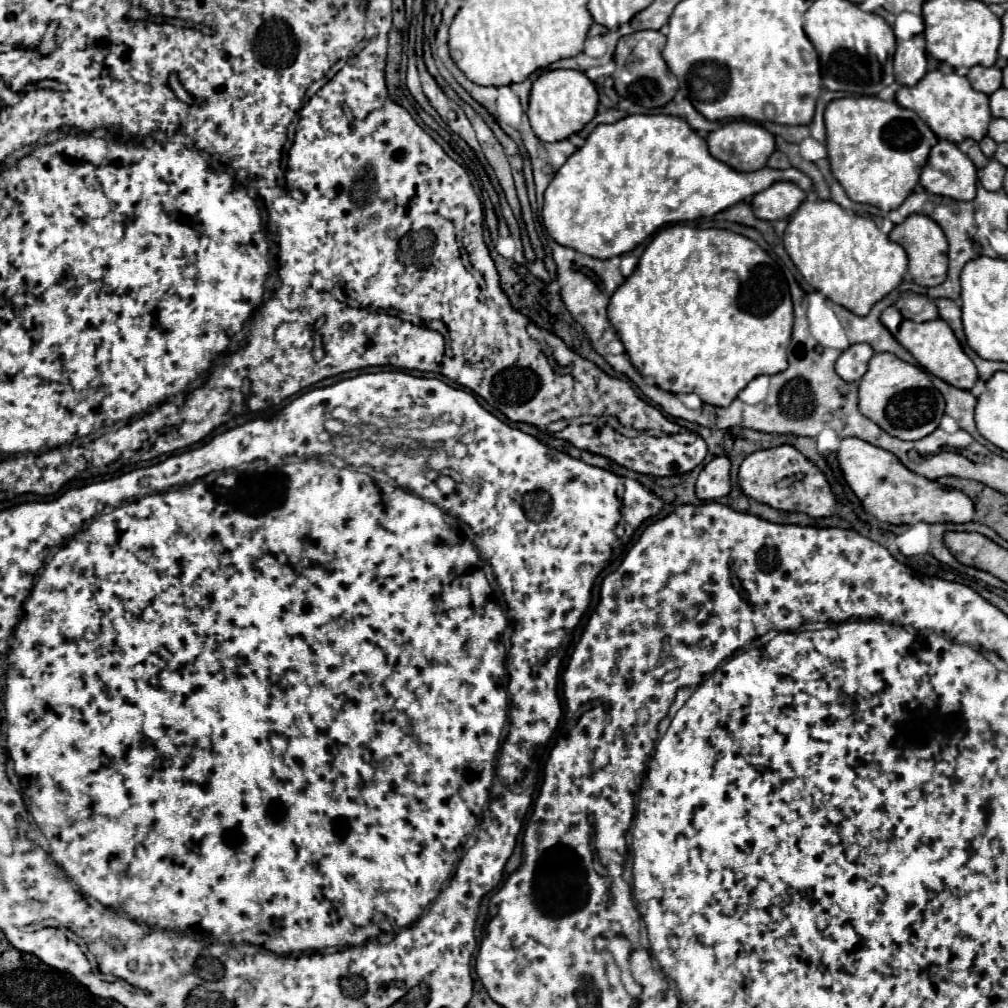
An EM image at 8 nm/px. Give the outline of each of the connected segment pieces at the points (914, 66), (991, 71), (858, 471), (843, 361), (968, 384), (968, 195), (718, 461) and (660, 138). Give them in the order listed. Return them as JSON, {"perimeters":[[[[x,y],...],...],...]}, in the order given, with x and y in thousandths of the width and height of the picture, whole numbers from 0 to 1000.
{"perimeters":[[[[916,35],[902,41],[890,41],[888,53],[888,80],[892,84],[908,84],[920,72],[920,53]]],[[[963,66],[959,72],[959,78],[967,90],[983,94],[993,86],[993,68],[991,66]]],[[[850,434],[834,436],[830,445],[832,465],[836,467],[838,479],[844,483],[848,493],[852,495],[858,509],[866,511],[870,517],[886,519],[886,521],[906,521],[912,517],[918,519],[959,519],[967,511],[965,497],[949,487],[932,481],[930,477],[916,475],[908,471],[888,455],[888,451],[856,438]]],[[[850,340],[844,342],[842,346],[838,346],[834,350],[834,354],[828,360],[828,368],[830,372],[840,378],[840,380],[850,380],[862,362],[862,356],[866,354],[866,346],[860,340]]],[[[926,316],[926,318],[916,318],[916,320],[908,320],[908,318],[896,318],[892,328],[888,330],[888,336],[910,356],[910,360],[922,368],[924,372],[939,378],[945,384],[951,386],[963,386],[969,378],[969,368],[965,358],[955,350],[951,338],[947,336],[943,324],[936,318],[936,316]]],[[[932,140],[924,148],[912,182],[926,193],[943,195],[947,199],[963,199],[967,197],[969,168],[947,142]]],[[[709,453],[693,469],[691,493],[695,497],[709,497],[709,495],[721,491],[723,485],[725,485],[725,481],[723,481],[723,455]]],[[[624,114],[606,124],[592,124],[580,144],[572,148],[561,164],[551,172],[549,180],[541,188],[539,201],[539,223],[543,231],[559,245],[566,245],[578,253],[590,257],[606,257],[610,253],[620,253],[638,241],[644,233],[664,221],[688,219],[693,215],[705,215],[743,193],[761,188],[771,180],[787,180],[797,189],[809,189],[807,178],[793,168],[763,168],[757,166],[745,172],[733,172],[713,162],[703,154],[701,142],[678,120],[668,114]]]]}

